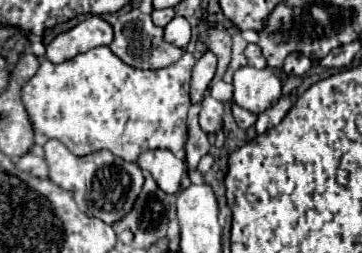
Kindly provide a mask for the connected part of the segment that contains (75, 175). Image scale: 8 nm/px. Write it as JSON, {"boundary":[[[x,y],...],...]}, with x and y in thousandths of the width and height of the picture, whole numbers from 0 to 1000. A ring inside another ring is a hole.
{"boundary":[[[144,549],[122,573],[122,605],[138,660],[138,715],[149,715],[182,755],[204,755],[204,794],[215,802],[215,818],[238,850],[271,858],[298,889],[348,858],[392,755],[392,668],[376,644],[348,644],[315,621],[304,597],[265,597],[243,621],[210,621],[166,557]]]}

